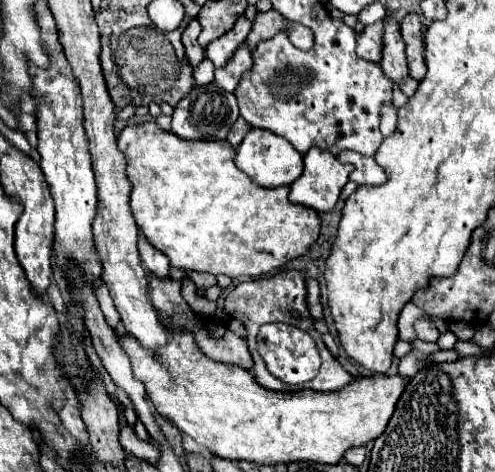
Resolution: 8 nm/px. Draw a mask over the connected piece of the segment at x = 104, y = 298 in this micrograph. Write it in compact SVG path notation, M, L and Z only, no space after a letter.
M102 282L100 283L100 285L94 285L93 291L99 302L100 308L105 316L107 323L111 327L117 329L120 325L121 319L114 306L112 298L109 295L108 288L104 284L104 282Z

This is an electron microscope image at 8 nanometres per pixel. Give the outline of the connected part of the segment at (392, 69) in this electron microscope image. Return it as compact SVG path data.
M388 15L386 21L390 23L386 29L386 41L384 41L384 57L380 61L380 67L384 75L396 83L402 85L404 79L408 77L408 65L406 65L406 55L404 55L404 41L400 37L400 27L398 23Z

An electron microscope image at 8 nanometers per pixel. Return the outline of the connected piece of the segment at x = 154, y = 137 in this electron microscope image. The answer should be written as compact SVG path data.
M134 123L124 127L118 133L118 147L128 157L128 179L132 183L132 213L138 221L138 227L142 235L160 249L168 259L172 267L184 269L184 271L206 271L212 275L228 275L228 277L258 277L262 273L270 273L272 269L288 263L294 257L300 257L306 253L306 249L318 239L320 235L320 217L314 209L304 209L304 205L292 205L288 201L288 187L260 187L256 185L244 171L240 171L234 165L234 149L228 145L228 141L186 141L176 137L172 131L160 129L156 123Z

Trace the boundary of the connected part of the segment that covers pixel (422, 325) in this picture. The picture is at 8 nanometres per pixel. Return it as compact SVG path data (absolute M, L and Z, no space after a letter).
M420 317L414 323L414 331L416 331L416 337L422 339L422 341L436 341L438 335L440 335L440 331L434 325L434 321L428 319L428 317Z

